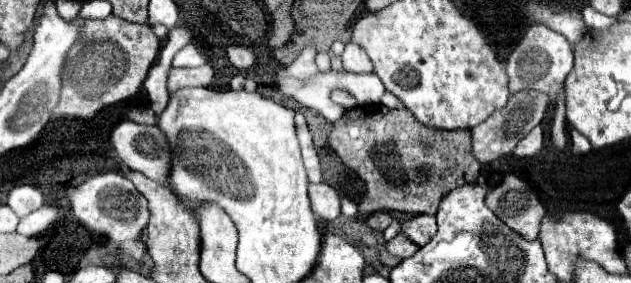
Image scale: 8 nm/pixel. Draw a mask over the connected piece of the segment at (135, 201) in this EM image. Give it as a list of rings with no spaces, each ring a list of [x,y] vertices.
[[[118,172],[94,174],[78,186],[68,186],[66,196],[70,202],[72,214],[84,228],[98,234],[106,234],[108,240],[118,244],[120,254],[126,254],[130,258],[142,258],[146,246],[140,240],[140,236],[148,224],[150,214],[148,214],[146,198],[134,188],[134,184],[126,176]]]

